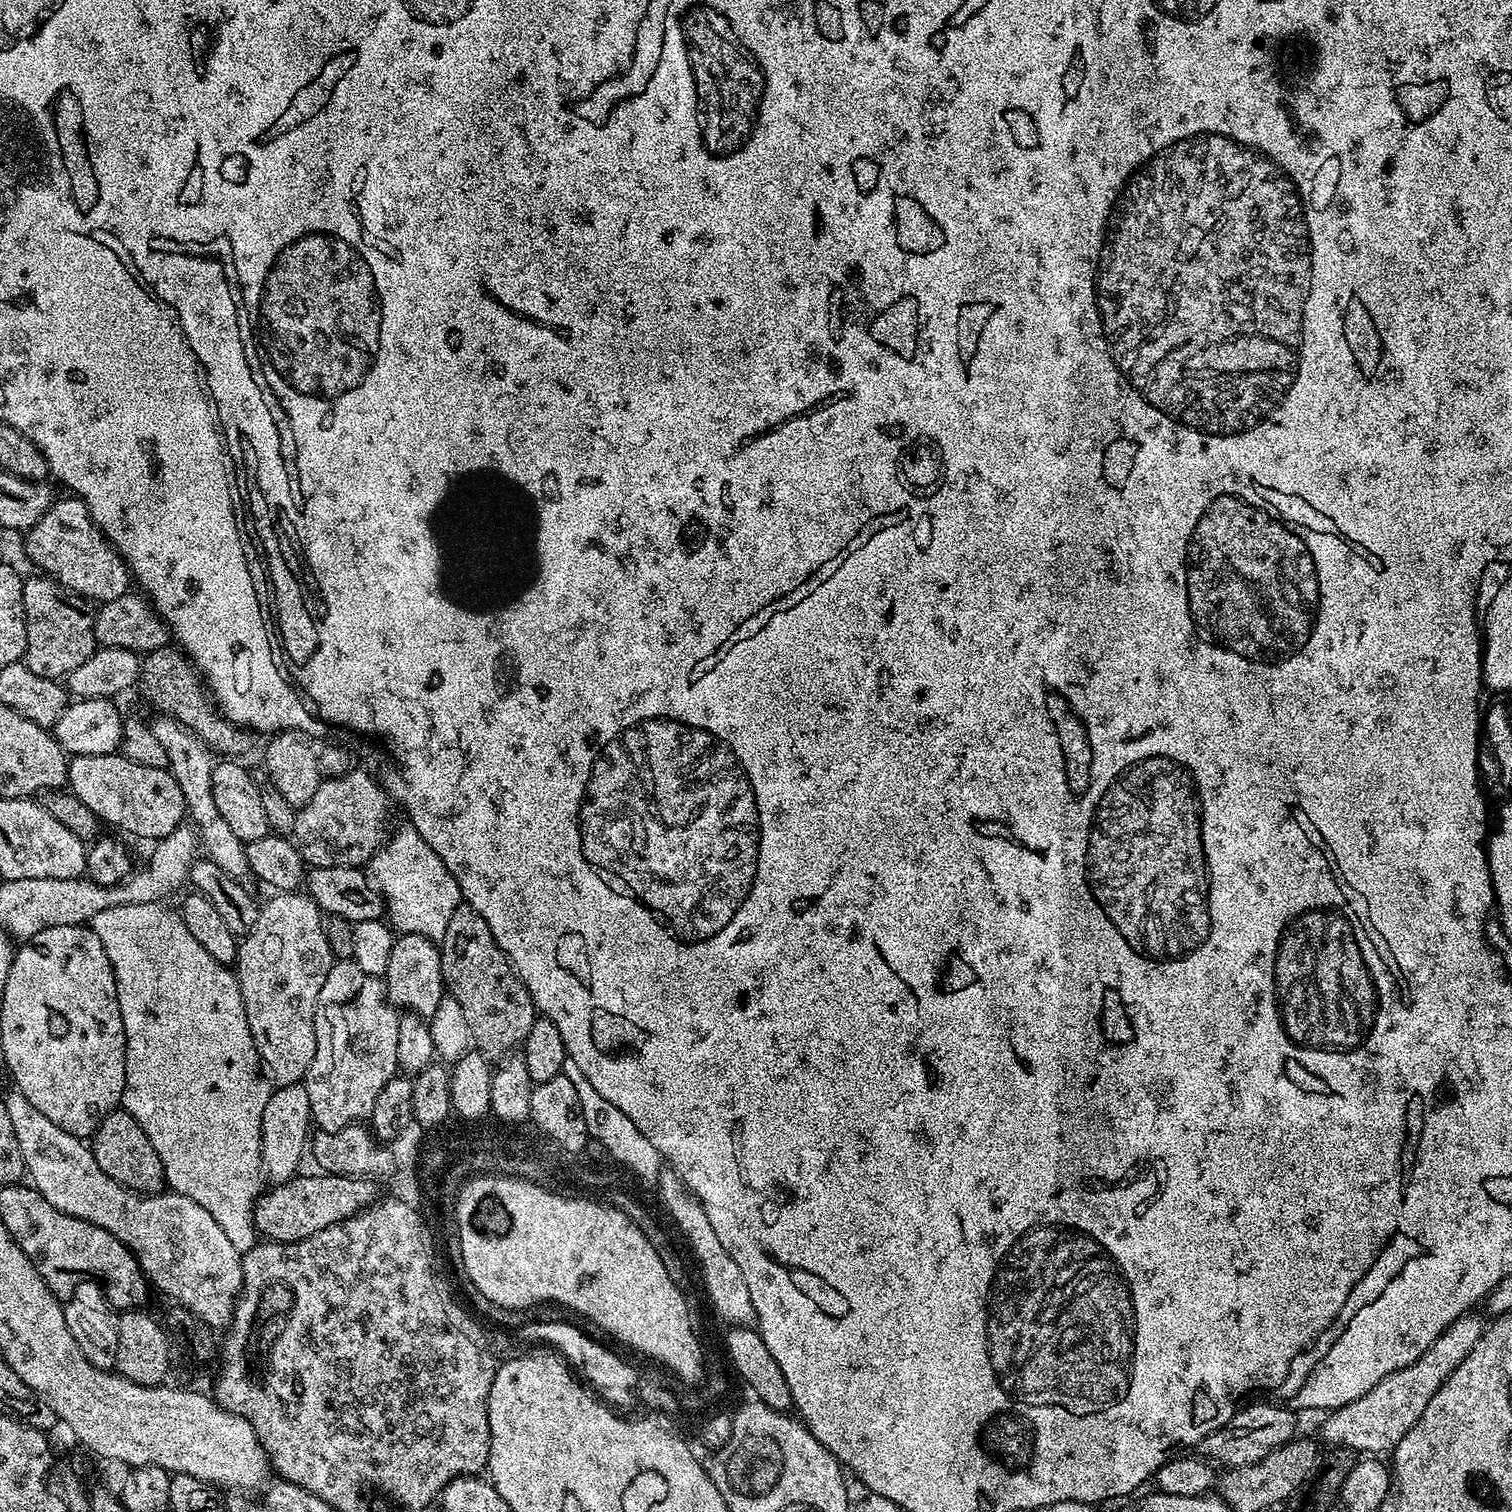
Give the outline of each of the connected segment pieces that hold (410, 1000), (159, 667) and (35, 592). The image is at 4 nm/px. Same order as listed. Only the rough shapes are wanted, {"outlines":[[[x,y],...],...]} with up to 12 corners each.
{"outlines":[[[392,942],[382,983],[393,1008],[432,1016],[446,994],[439,947]],[[179,647],[143,653],[138,688],[217,757],[253,737],[220,715]],[[27,577],[22,663],[67,678],[98,647],[93,613]]]}

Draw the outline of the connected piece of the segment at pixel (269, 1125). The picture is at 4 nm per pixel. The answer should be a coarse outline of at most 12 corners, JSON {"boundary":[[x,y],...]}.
{"boundary":[[303,1083],[272,1088],[260,1126],[269,1185],[301,1171],[312,1111]]}

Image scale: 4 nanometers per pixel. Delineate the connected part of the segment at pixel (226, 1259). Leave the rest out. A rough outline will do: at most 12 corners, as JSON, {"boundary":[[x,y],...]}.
{"boundary":[[20,1092],[2,1102],[31,1187],[114,1234],[149,1285],[223,1329],[241,1253],[210,1210],[141,1194]]}

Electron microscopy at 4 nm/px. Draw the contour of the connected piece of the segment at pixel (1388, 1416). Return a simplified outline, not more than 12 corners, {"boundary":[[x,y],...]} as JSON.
{"boundary":[[1459,1316],[1413,1364],[1329,1411],[1321,1441],[1391,1453],[1474,1350]]}

